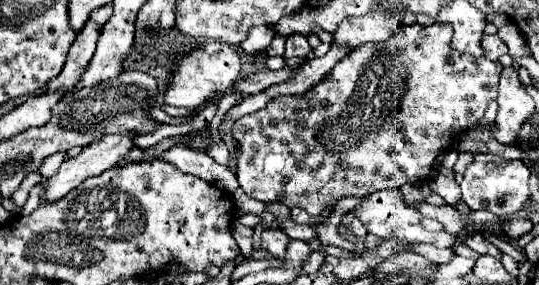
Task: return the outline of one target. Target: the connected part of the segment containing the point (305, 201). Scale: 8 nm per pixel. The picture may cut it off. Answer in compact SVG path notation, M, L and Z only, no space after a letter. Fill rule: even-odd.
M411 24L409 46L391 46L389 42L359 46L339 60L327 78L305 96L277 96L263 110L237 120L233 136L239 142L235 156L239 186L255 200L281 202L317 218L329 216L339 198L361 198L375 190L425 182L437 164L437 156L453 142L453 132L473 128L483 118L487 102L497 98L501 64L455 52L449 46L451 34L449 24Z

